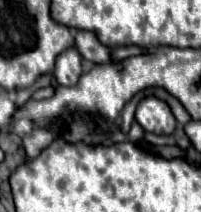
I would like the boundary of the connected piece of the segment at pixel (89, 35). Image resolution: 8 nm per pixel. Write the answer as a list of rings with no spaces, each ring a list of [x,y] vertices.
[[[88,30],[76,32],[76,50],[84,60],[90,60],[94,64],[106,64],[106,58],[110,58],[110,50],[98,42],[94,32]]]

